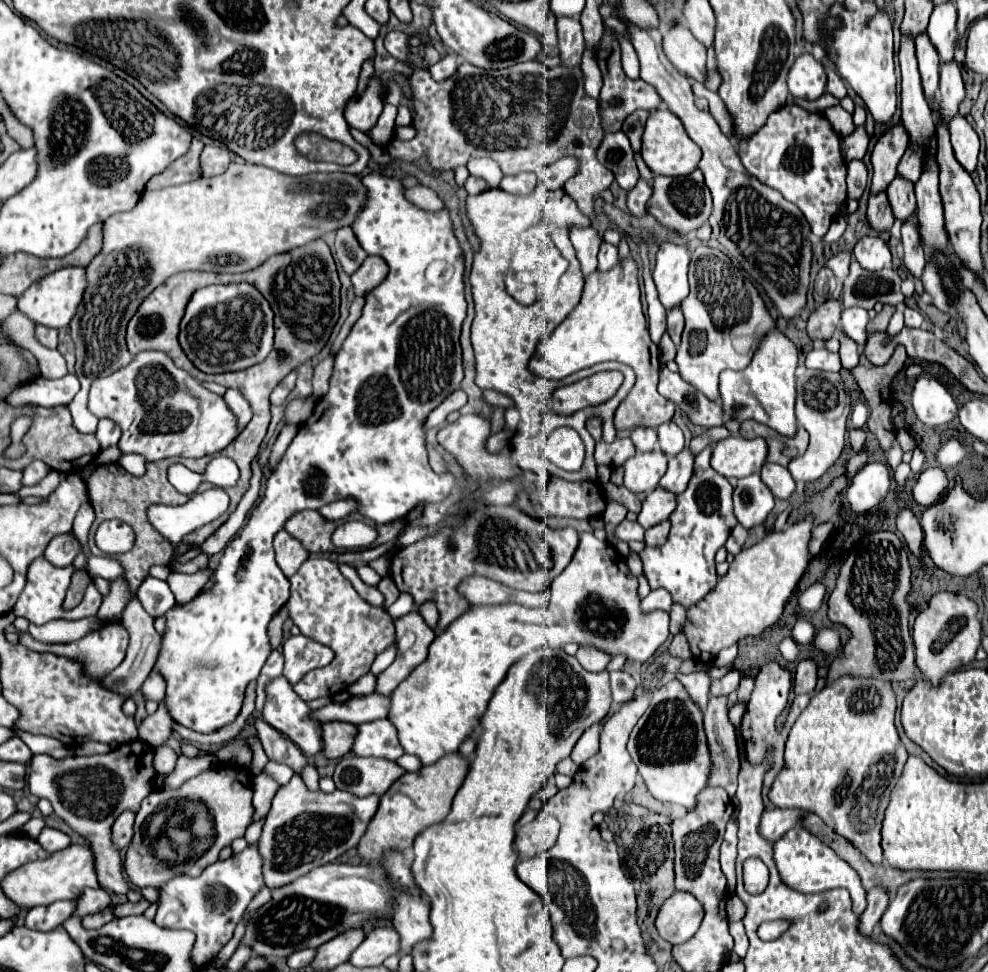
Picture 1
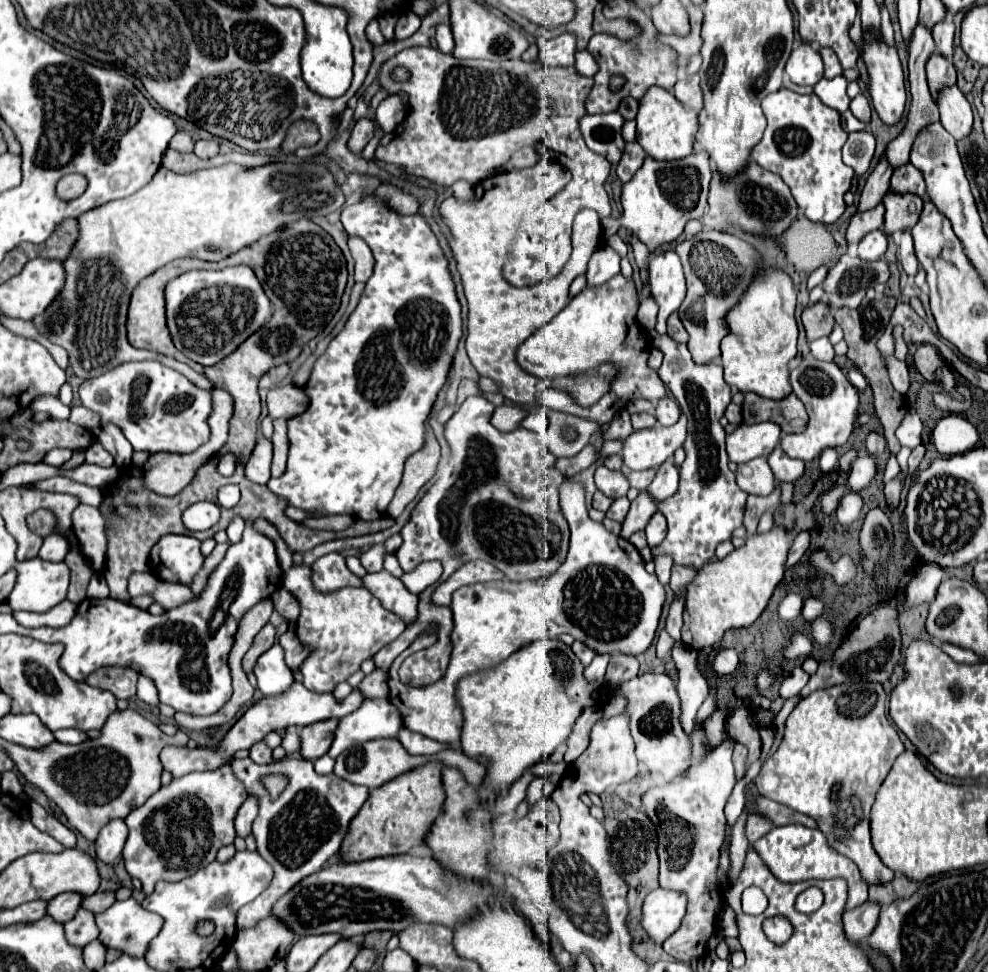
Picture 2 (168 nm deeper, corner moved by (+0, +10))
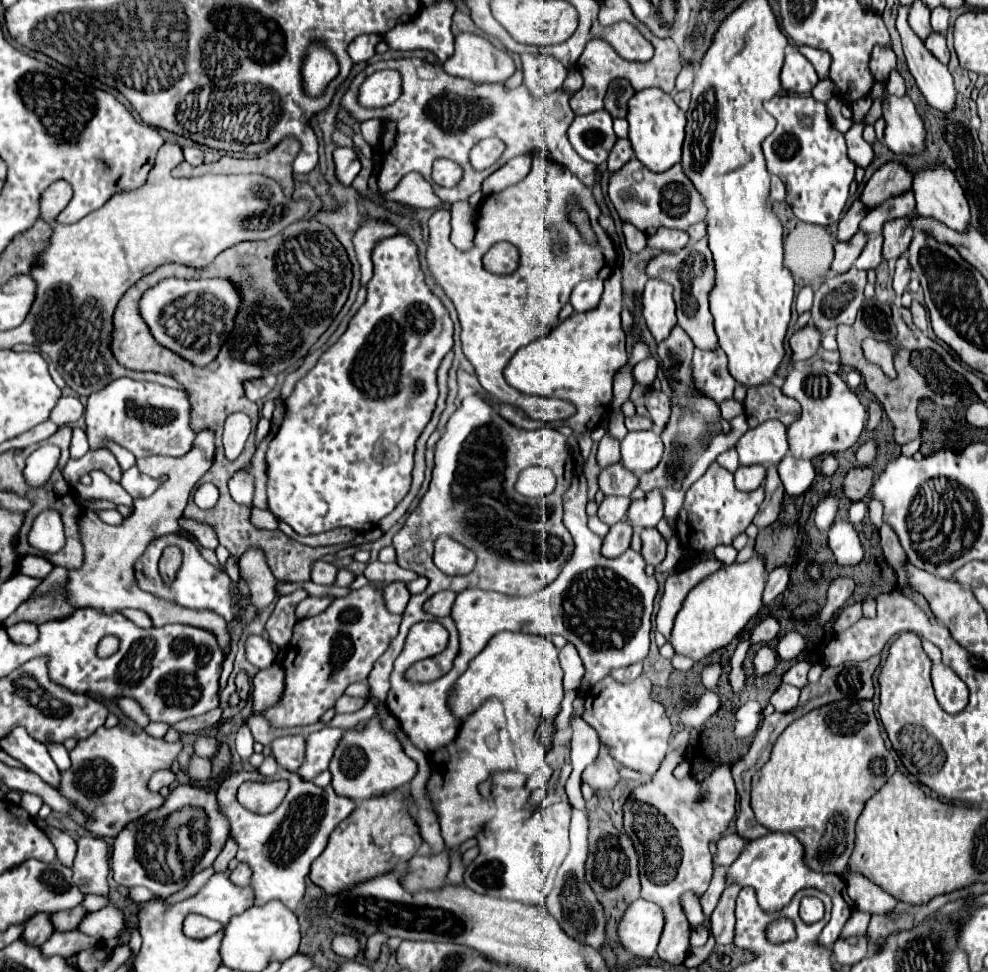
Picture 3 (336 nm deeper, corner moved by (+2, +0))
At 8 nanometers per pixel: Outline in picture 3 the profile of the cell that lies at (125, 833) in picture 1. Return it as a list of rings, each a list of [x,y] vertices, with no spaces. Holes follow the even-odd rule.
[[[79,836],[77,856],[71,870],[73,870],[73,882],[83,894],[107,896],[109,848],[103,840],[91,838],[91,836]]]

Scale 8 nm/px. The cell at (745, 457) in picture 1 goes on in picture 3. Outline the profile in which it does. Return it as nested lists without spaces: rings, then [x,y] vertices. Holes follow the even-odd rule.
[[[767,420],[749,428],[737,442],[739,464],[773,464],[777,466],[789,452],[787,428],[779,420]]]

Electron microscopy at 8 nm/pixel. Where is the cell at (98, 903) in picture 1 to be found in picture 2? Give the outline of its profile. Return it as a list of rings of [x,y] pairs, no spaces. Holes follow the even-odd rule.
[[[65,892],[57,898],[49,900],[49,916],[57,918],[57,922],[69,922],[77,914],[77,910],[83,904],[83,894],[77,892]]]

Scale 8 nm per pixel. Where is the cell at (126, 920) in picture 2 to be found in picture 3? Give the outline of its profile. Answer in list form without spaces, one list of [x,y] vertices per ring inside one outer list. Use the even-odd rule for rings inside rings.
[[[115,906],[87,912],[87,916],[79,922],[77,930],[95,938],[97,942],[109,940],[111,936],[119,936],[123,932],[123,914]]]

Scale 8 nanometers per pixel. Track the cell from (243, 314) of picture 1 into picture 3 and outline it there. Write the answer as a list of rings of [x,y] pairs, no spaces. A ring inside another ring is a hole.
[[[165,278],[155,286],[147,288],[139,300],[139,314],[149,326],[153,338],[161,344],[179,352],[193,364],[209,364],[215,360],[219,346],[227,340],[235,324],[235,312],[239,308],[239,294],[229,280],[181,280]]]

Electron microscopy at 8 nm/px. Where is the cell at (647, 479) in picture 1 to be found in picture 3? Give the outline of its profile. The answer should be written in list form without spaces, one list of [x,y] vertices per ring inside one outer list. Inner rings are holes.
[[[655,430],[627,432],[627,436],[621,440],[621,462],[627,466],[627,470],[635,474],[655,468],[661,456],[663,456],[663,442],[659,432]]]

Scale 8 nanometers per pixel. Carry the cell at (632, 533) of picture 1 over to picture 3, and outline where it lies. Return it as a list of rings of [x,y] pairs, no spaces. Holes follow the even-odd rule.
[[[605,496],[603,502],[599,504],[597,516],[599,516],[605,524],[613,526],[613,524],[625,520],[629,504],[631,504],[631,500],[625,498],[625,496]]]

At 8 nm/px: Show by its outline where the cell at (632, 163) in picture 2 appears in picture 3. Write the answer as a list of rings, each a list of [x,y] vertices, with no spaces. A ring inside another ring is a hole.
[[[617,138],[617,142],[613,144],[613,148],[609,152],[609,158],[607,158],[609,172],[617,172],[631,156],[633,156],[633,152],[631,152],[629,140],[627,138]]]

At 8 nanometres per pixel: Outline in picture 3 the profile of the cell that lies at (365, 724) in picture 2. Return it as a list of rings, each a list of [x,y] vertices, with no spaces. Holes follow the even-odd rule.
[[[325,726],[323,730],[307,736],[305,762],[301,764],[301,768],[297,772],[303,780],[313,780],[317,774],[327,770],[335,744],[339,744],[339,736],[343,736],[343,732],[345,730],[341,730],[341,728]]]

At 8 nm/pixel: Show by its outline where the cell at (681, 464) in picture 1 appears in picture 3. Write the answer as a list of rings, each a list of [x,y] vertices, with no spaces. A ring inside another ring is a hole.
[[[659,490],[647,492],[645,498],[633,500],[627,510],[627,522],[633,528],[655,528],[663,518],[663,496]]]

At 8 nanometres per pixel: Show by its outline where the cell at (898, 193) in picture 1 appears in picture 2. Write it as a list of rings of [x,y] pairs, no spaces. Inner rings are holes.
[[[889,190],[883,198],[883,204],[887,210],[885,212],[885,232],[893,234],[897,230],[911,230],[917,224],[923,200],[917,194],[909,194],[909,192],[891,194]],[[909,204],[915,204],[915,212],[909,210]]]

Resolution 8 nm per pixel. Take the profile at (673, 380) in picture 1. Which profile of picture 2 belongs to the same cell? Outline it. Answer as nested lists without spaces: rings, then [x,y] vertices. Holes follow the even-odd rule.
[[[649,330],[649,336],[651,342],[665,354],[657,374],[689,420],[689,438],[683,446],[687,458],[681,464],[679,490],[659,504],[659,512],[667,518],[669,532],[659,546],[651,548],[651,554],[653,558],[667,554],[673,558],[673,564],[689,566],[699,572],[715,556],[717,544],[729,540],[731,532],[741,526],[745,512],[747,494],[737,486],[735,474],[727,468],[725,430],[719,424],[719,418],[731,402],[731,388],[723,380],[719,362],[697,366],[691,360],[687,344],[679,344],[669,336],[657,334],[655,330]]]

